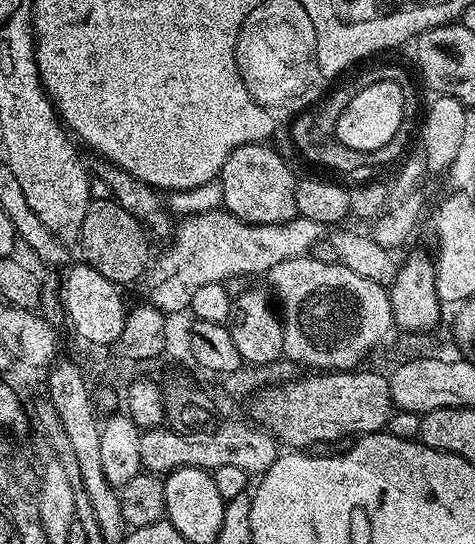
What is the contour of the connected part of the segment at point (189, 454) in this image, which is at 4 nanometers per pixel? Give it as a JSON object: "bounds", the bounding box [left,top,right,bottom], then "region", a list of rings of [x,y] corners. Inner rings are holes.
{"bounds":[140,420,278,475],"region":[[[251,420],[224,421],[215,426],[216,433],[177,433],[171,427],[145,429],[140,434],[140,464],[147,472],[167,475],[182,467],[207,469],[242,467],[249,475],[262,475],[276,462],[278,442],[262,425]]]}

